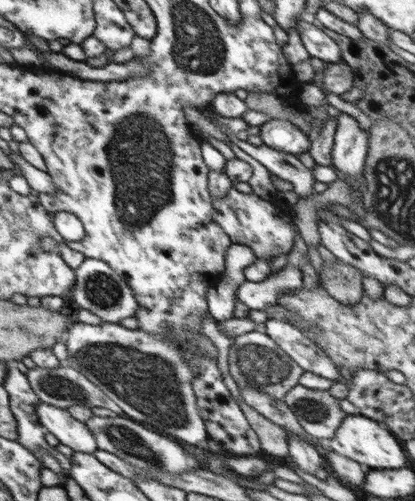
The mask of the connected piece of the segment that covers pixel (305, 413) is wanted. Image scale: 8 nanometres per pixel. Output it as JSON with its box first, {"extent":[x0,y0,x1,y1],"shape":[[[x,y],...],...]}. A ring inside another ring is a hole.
{"extent":[284,384,348,439],"shape":[[[299,384],[287,392],[284,402],[294,411],[303,430],[313,438],[332,439],[348,415],[341,409],[340,400],[328,391],[310,390]]]}

